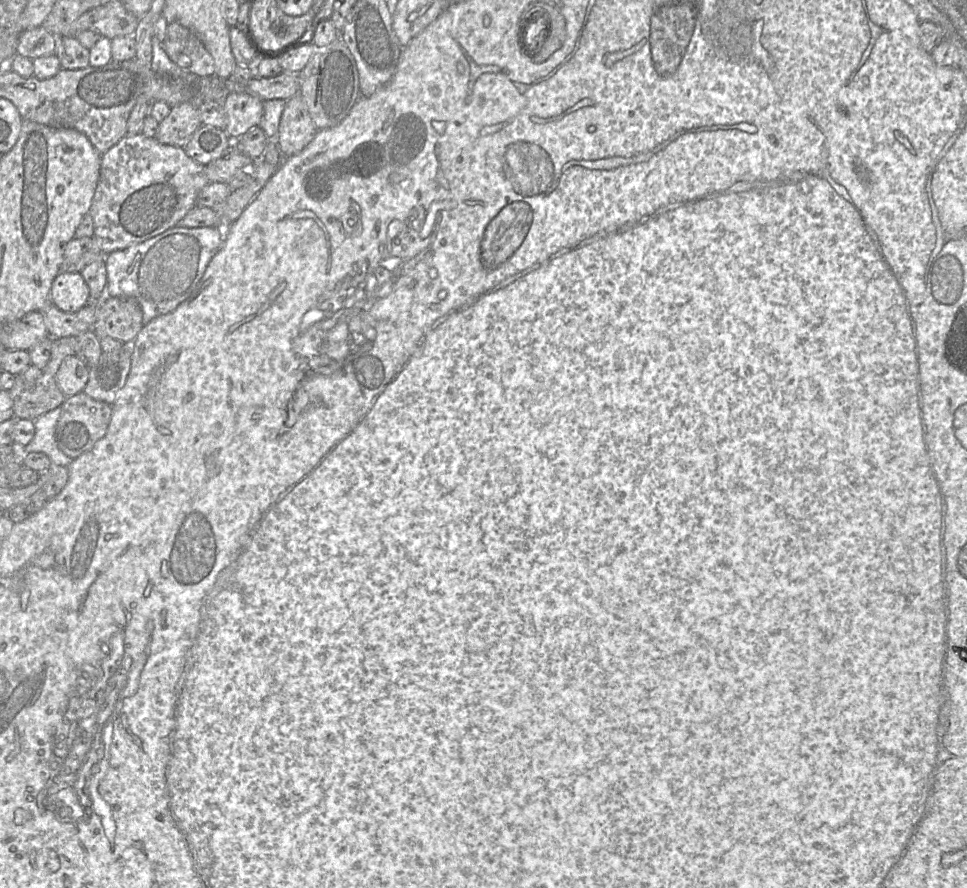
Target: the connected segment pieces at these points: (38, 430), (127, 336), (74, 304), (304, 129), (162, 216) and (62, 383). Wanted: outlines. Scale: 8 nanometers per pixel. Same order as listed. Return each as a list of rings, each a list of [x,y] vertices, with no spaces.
[[[57,407],[34,420],[35,435],[24,448],[18,448],[21,454],[42,452],[50,458],[53,465],[68,467],[73,459],[59,449],[55,437],[56,425],[60,415],[61,407]]]
[[[104,296],[92,330],[97,337],[108,336],[132,344],[143,325],[143,313],[137,299]]]
[[[80,272],[59,273],[52,282],[50,300],[59,310],[75,313],[89,303],[89,287]]]
[[[300,93],[286,100],[277,133],[277,142],[285,158],[300,153],[317,131]]]
[[[142,133],[126,135],[101,155],[100,174],[88,213],[93,218],[94,233],[103,255],[143,242],[178,225],[196,206],[199,192],[209,183],[205,166],[191,159],[182,147],[166,145]]]
[[[76,355],[67,356],[61,363],[56,382],[66,397],[83,392],[89,379],[89,368]]]

